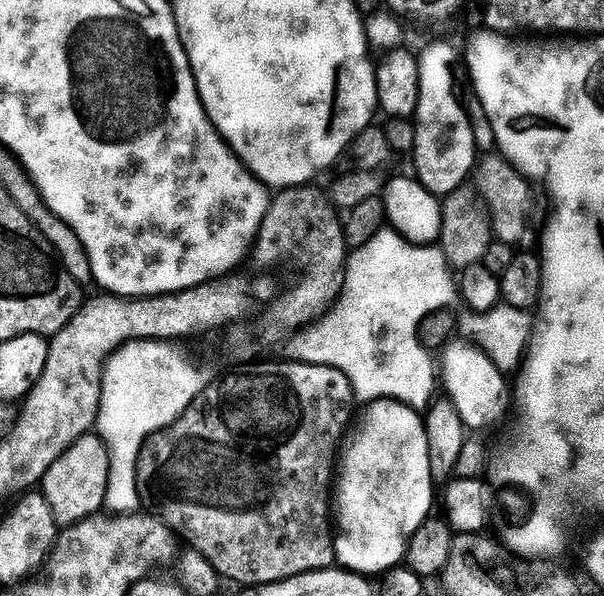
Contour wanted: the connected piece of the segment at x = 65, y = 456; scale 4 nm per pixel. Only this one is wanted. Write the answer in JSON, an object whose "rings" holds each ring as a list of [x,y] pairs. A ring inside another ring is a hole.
{"rings":[[[97,433],[86,434],[68,447],[42,477],[40,491],[59,527],[75,526],[86,518],[95,517],[106,505],[110,453]]]}

